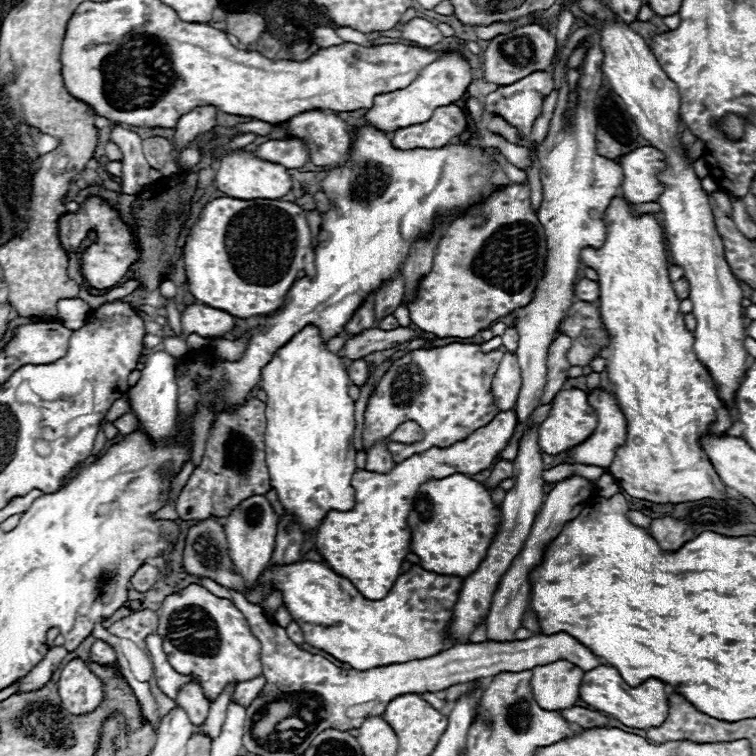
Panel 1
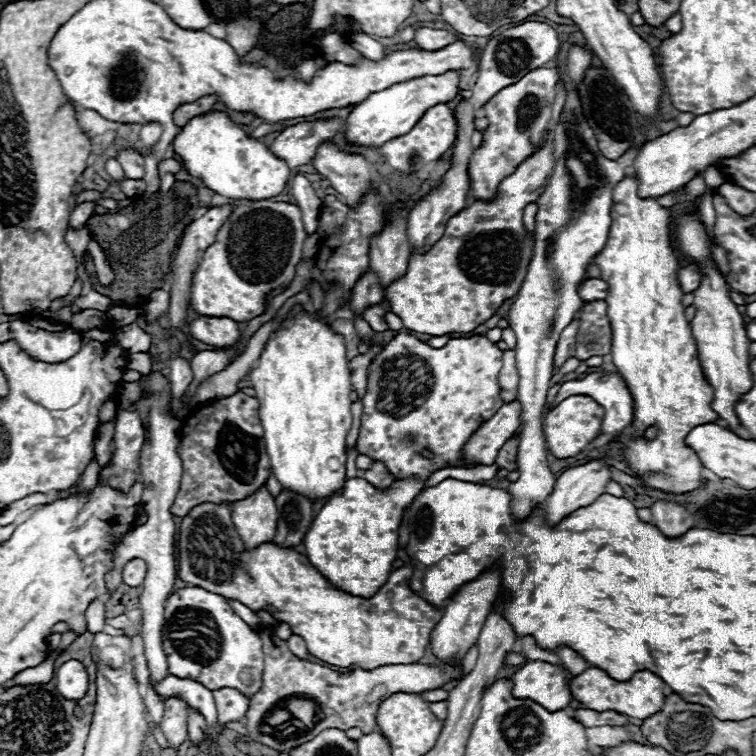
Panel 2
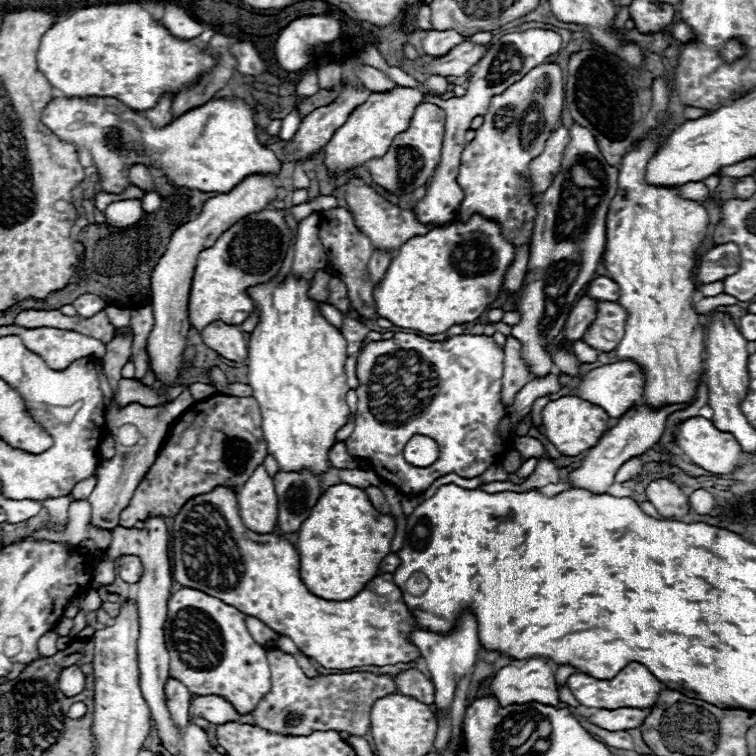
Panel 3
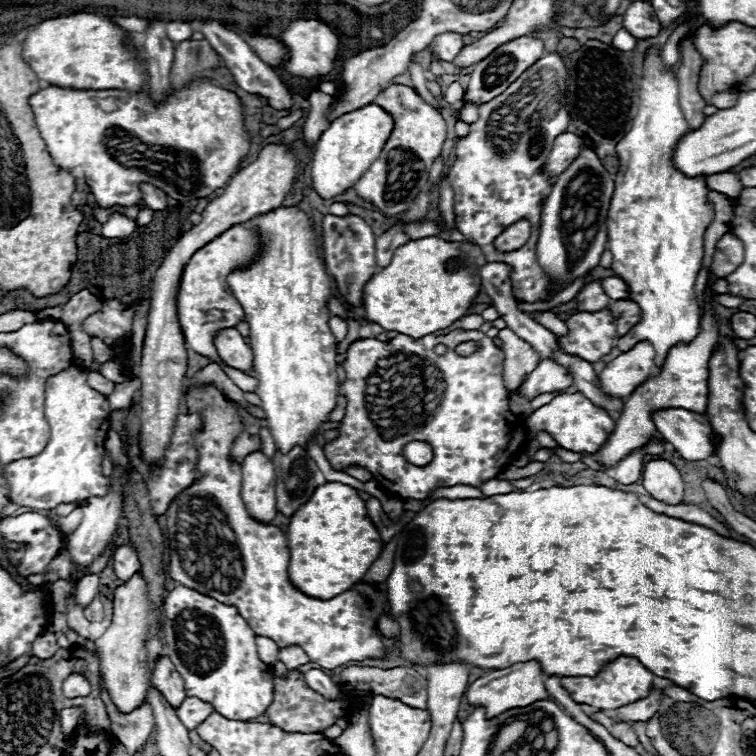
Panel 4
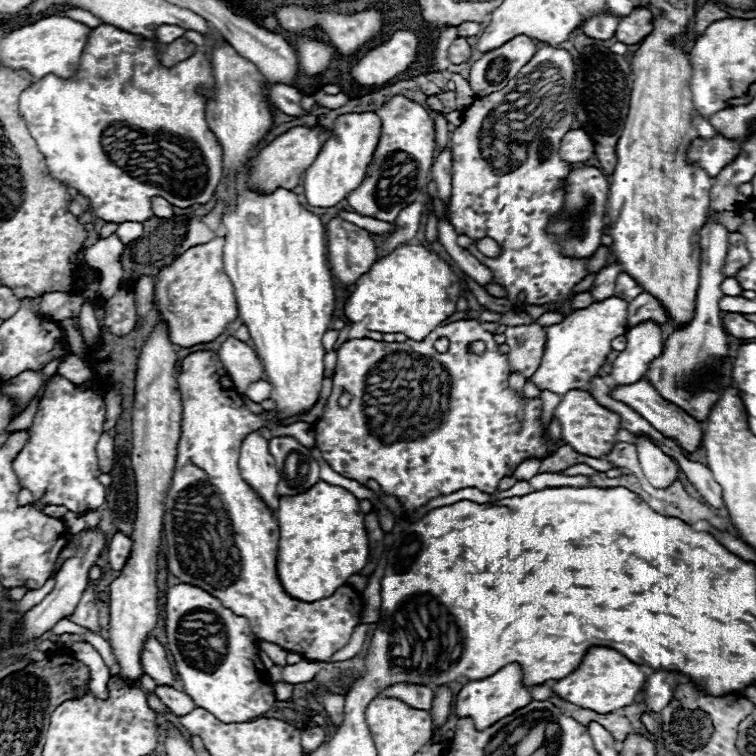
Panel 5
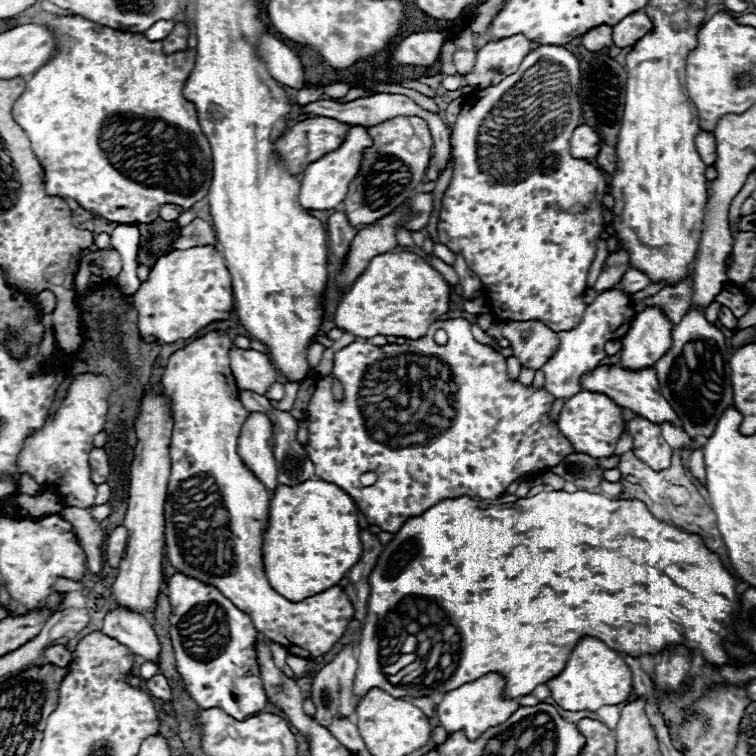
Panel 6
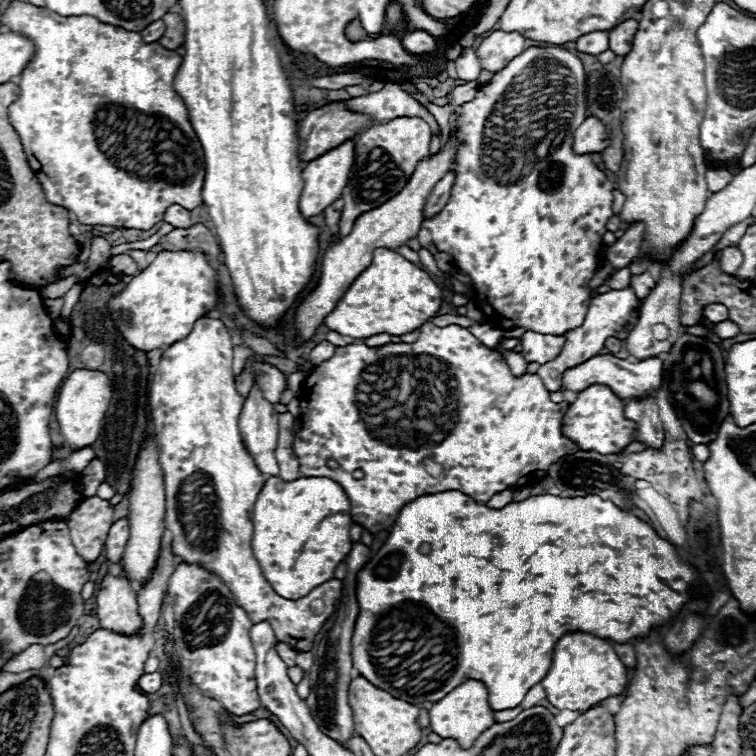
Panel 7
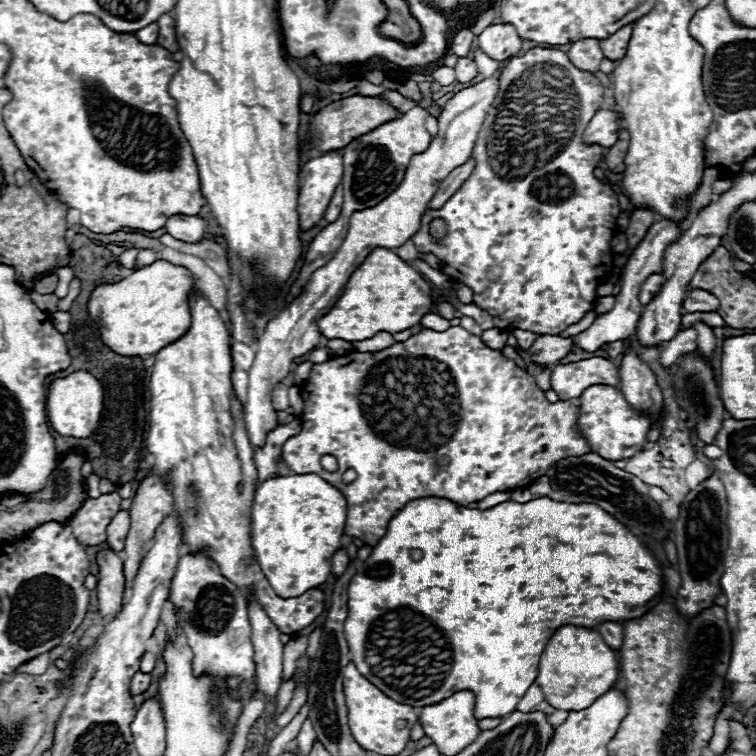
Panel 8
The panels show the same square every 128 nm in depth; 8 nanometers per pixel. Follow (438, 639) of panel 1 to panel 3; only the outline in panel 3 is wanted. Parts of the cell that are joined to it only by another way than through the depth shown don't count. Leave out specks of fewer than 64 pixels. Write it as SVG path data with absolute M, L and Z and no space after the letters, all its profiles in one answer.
M216 488L204 496L196 496L184 504L174 516L172 524L172 570L174 580L182 586L208 592L240 608L240 612L262 620L278 634L290 636L294 644L324 668L354 668L354 666L386 666L398 662L412 662L418 658L418 648L408 640L408 634L416 630L416 618L402 600L402 590L396 586L392 574L376 576L356 598L352 600L324 600L312 594L300 578L300 554L296 548L276 534L256 534L244 528L238 514L238 498L230 488Z

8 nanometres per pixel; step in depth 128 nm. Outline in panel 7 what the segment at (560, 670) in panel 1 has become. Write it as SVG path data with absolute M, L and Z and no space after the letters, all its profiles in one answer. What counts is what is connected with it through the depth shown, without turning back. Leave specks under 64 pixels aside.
M466 680L464 684L454 688L448 696L434 702L428 712L430 712L432 732L436 732L442 738L458 740L458 744L462 748L470 748L486 728L496 724L494 710L488 704L488 688L480 680Z

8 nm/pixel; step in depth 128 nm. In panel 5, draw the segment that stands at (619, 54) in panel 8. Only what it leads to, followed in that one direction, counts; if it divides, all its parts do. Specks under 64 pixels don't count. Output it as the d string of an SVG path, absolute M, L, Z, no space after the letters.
M646 6L634 8L628 16L620 18L616 28L616 40L624 44L636 44L652 32L652 12Z

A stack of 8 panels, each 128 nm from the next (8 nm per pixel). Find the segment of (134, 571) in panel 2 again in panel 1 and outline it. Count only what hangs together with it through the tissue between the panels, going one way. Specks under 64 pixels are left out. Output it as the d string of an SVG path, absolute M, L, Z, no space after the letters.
M152 564L140 566L138 572L132 576L132 588L138 590L138 592L152 590L152 586L158 580L158 574L160 574L160 568L158 566L152 566Z

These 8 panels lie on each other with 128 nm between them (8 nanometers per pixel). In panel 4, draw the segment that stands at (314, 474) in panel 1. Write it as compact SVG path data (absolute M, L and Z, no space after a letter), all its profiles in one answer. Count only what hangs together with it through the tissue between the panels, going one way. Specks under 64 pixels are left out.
M280 206L268 214L248 220L246 224L256 224L256 228L264 232L264 252L250 268L230 274L228 286L246 312L244 320L250 324L248 338L254 352L252 374L258 378L256 394L262 400L260 408L266 414L266 428L274 438L276 450L288 454L294 446L308 446L308 440L318 434L320 424L328 422L328 414L336 408L336 400L340 396L340 382L336 376L338 340L328 328L330 312L326 308L326 302L332 296L332 278L326 274L314 230L310 228L306 214L298 208Z

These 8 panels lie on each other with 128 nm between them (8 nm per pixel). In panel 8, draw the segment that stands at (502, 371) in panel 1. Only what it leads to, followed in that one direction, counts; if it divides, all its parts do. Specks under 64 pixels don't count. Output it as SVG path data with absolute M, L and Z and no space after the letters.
M540 334L534 340L534 344L528 348L528 352L530 352L532 362L544 366L544 360L560 362L564 356L568 356L572 352L572 348L574 348L574 342L570 338Z

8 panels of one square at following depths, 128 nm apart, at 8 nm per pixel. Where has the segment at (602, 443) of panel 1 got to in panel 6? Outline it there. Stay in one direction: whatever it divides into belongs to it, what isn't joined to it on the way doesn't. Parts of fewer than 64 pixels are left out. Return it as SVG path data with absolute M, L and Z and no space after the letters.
M646 308L634 318L620 342L622 368L648 368L672 346L672 324L660 308Z

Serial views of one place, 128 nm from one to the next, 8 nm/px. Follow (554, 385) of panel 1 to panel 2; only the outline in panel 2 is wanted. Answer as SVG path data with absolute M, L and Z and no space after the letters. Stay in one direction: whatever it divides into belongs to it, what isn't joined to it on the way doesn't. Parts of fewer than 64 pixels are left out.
M572 320L572 324L568 324L568 328L564 328L564 332L560 334L558 346L556 346L556 354L554 354L554 372L558 372L558 368L574 356L576 350L576 332L578 332L578 324L576 320Z

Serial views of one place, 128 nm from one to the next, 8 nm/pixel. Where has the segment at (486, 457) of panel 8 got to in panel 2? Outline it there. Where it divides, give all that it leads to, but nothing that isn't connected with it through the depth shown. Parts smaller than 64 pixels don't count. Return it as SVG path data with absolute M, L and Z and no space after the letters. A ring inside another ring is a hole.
M398 334L386 348L372 360L368 368L368 390L362 398L362 426L358 436L358 452L374 460L384 460L388 470L400 476L428 476L436 468L444 466L462 466L460 450L466 440L476 432L486 420L490 420L504 402L500 400L498 372L502 368L502 350L492 344L486 336L470 338L452 338L442 348L432 348L410 334ZM406 434L412 434L414 440L408 442ZM422 450L430 450L434 458L424 458Z

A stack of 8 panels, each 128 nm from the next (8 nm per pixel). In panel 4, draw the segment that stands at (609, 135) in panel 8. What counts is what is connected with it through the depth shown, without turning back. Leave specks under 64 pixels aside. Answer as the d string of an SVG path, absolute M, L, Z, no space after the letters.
M564 132L564 134L556 136L550 156L542 170L548 176L558 176L560 172L564 172L564 168L568 168L568 164L572 164L572 160L580 154L580 144L582 144L582 136L578 136L578 134Z

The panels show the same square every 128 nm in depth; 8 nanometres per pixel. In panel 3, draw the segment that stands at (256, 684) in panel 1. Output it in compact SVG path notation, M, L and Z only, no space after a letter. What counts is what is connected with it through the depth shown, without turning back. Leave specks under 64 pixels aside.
M210 694L210 696L198 696L192 704L190 704L190 722L192 716L202 714L208 722L212 724L226 724L226 722L236 722L240 718L238 710L222 696Z

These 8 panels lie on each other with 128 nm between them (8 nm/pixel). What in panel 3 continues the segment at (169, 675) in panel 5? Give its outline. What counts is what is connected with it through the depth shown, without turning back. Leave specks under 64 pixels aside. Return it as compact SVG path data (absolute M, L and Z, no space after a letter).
M168 678L166 686L166 706L170 710L172 722L178 728L188 726L188 708L190 708L190 692L184 684L180 684L176 678Z

